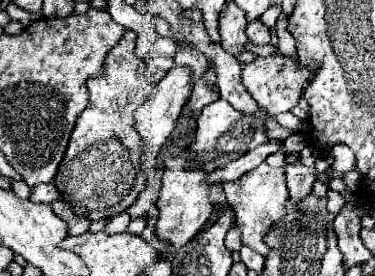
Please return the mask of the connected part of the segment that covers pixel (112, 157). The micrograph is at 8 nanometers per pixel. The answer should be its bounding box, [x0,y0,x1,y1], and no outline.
[54,30,168,220]

